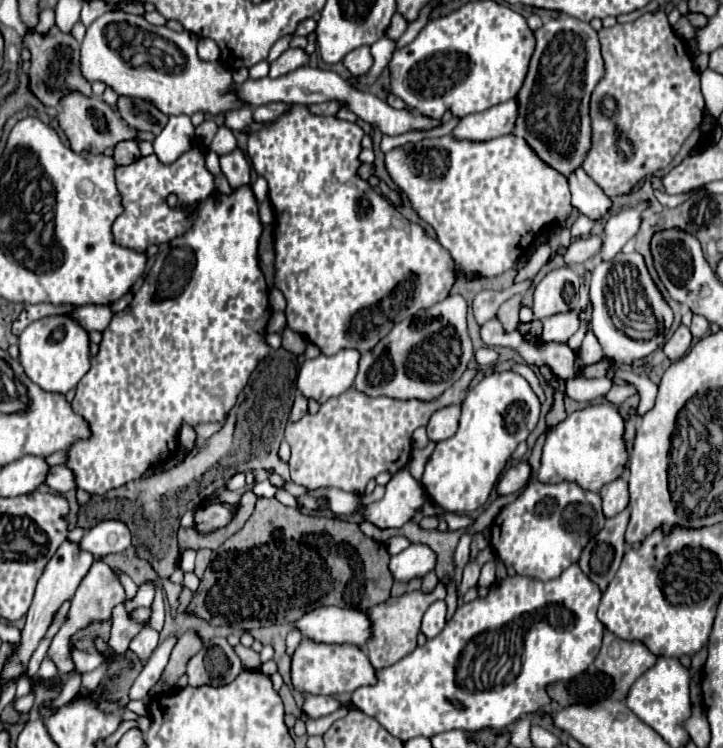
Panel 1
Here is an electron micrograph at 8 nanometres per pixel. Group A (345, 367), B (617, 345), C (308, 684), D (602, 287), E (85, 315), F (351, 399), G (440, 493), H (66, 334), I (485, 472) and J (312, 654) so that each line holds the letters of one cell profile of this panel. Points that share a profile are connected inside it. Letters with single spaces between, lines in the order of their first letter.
A
B D
C J
E
F
G I
H

